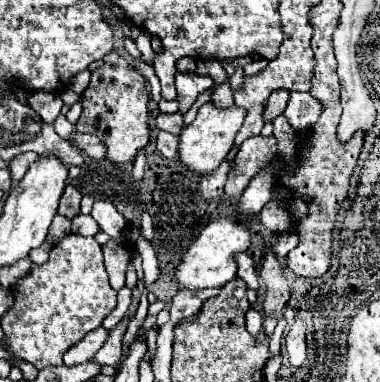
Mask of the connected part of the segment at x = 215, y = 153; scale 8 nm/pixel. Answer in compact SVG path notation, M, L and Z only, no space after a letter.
M211 101L205 103L199 109L199 115L195 117L195 121L187 129L183 129L181 135L179 135L181 163L187 165L191 171L197 171L197 173L215 171L221 165L221 161L227 157L227 153L231 151L235 135L243 125L243 119L245 119L245 109L243 107L237 107L237 105L217 107Z

